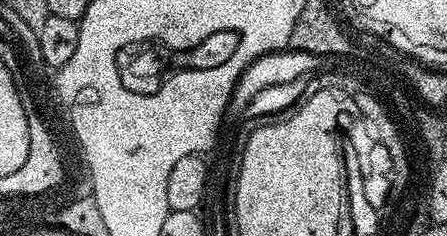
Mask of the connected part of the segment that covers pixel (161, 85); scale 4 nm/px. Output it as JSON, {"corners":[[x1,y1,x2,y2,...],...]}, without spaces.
{"corners":[[213,29,213,33,205,33,205,37,201,37,201,41,193,41,193,45,169,45,169,41,165,41,165,37,143,37,135,43,131,43,127,47,121,45,121,57,127,57,129,59,129,67,133,67,139,59,145,63,141,63,139,71,143,69,143,73,139,73,141,77,133,79,131,83,133,85,127,85,123,79,125,79,125,73,121,75,121,69,117,67,119,71,119,77,116,77,121,81,125,93,129,93,129,97,139,97,139,98,149,98,161,96,161,93,164,93,166,85,169,85,169,81,176,80,179,76,184,76,186,73,213,73,213,69,221,69,221,65,229,65,229,61,233,61,233,53,237,53,237,49,241,49,241,37,245,37,245,33,241,33,241,29]]}

